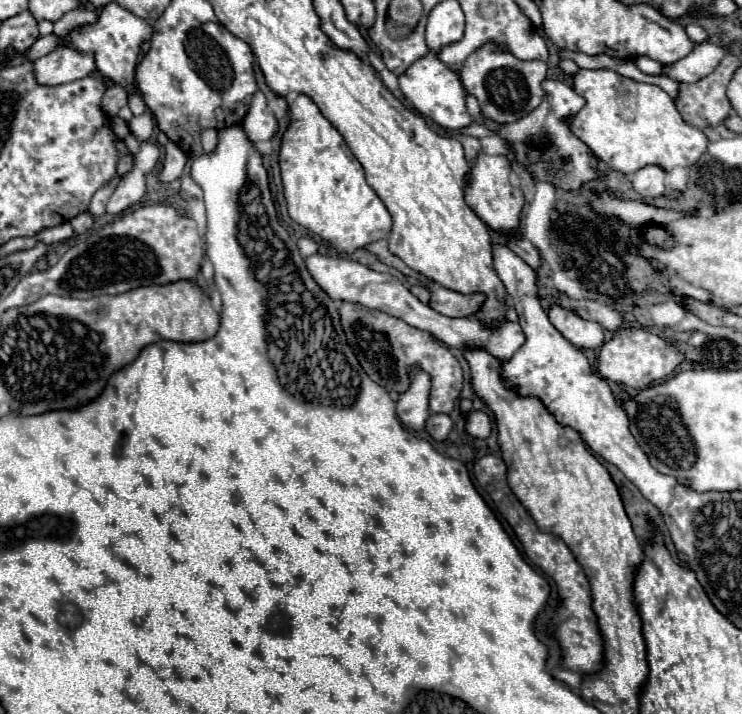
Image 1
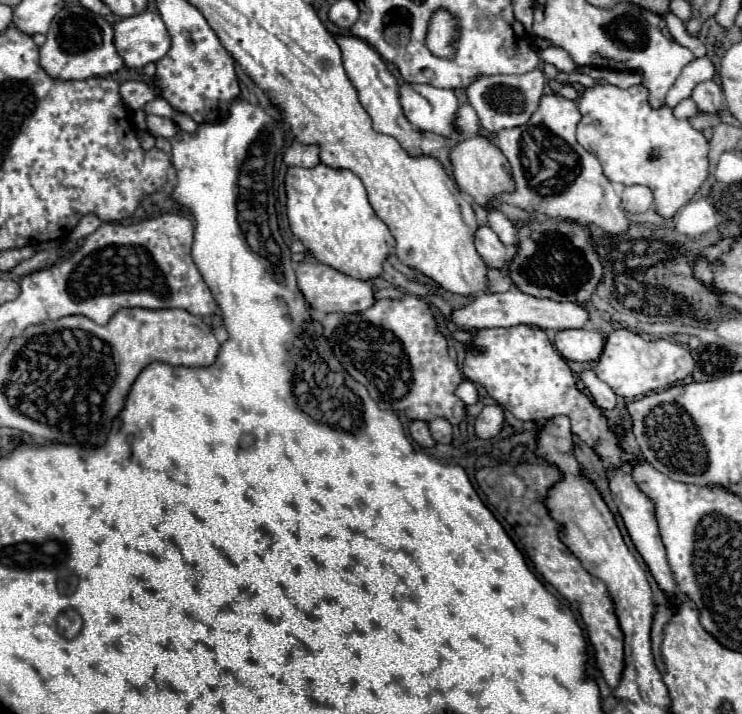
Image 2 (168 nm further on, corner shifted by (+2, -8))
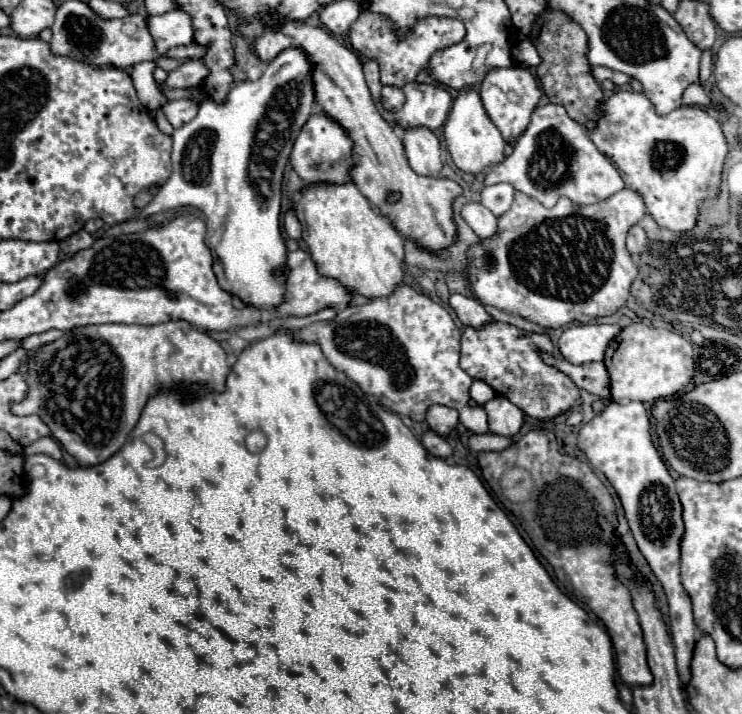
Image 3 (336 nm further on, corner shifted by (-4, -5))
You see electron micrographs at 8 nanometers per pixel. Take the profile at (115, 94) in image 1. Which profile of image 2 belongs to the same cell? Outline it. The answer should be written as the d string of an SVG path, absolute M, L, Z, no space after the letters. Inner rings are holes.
M123 82L119 88L121 94L121 102L125 104L125 108L129 110L139 110L143 108L147 102L151 102L153 98L159 96L159 90L155 86L143 84L143 82Z

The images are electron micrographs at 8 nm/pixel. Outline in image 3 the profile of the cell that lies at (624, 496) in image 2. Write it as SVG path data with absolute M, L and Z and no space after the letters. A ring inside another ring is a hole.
M631 401L627 405L611 403L601 415L595 415L589 423L581 427L577 447L587 455L589 463L597 471L605 473L605 477L617 491L637 547L665 589L677 669L683 687L687 687L687 683L691 681L691 659L697 645L697 627L693 623L691 599L685 593L679 577L679 545L685 533L681 517L683 507L675 491L675 479L669 475L667 465L653 445L651 421L645 405L641 401Z

